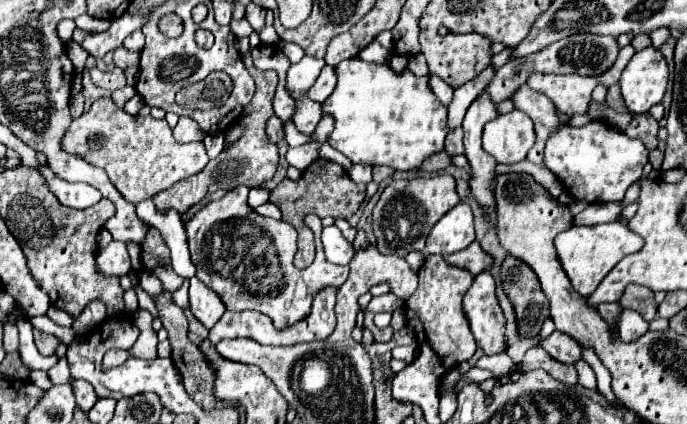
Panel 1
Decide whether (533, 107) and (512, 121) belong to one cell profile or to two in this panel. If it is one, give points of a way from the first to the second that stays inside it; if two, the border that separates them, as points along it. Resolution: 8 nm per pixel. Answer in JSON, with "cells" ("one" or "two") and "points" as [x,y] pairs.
{"cells":"two","points":[[514,109],[525,112],[534,124],[536,140],[526,158]]}

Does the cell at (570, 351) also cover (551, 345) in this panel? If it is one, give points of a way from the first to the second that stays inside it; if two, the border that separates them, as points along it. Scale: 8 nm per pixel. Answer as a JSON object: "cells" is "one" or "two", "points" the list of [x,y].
{"cells":"one","points":[[560,341]]}

